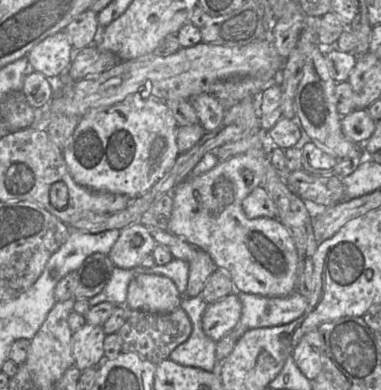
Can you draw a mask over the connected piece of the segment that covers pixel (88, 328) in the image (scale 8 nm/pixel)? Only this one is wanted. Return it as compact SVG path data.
M86 324L72 334L72 355L74 365L81 371L98 367L104 357L104 339L106 334L99 325Z

